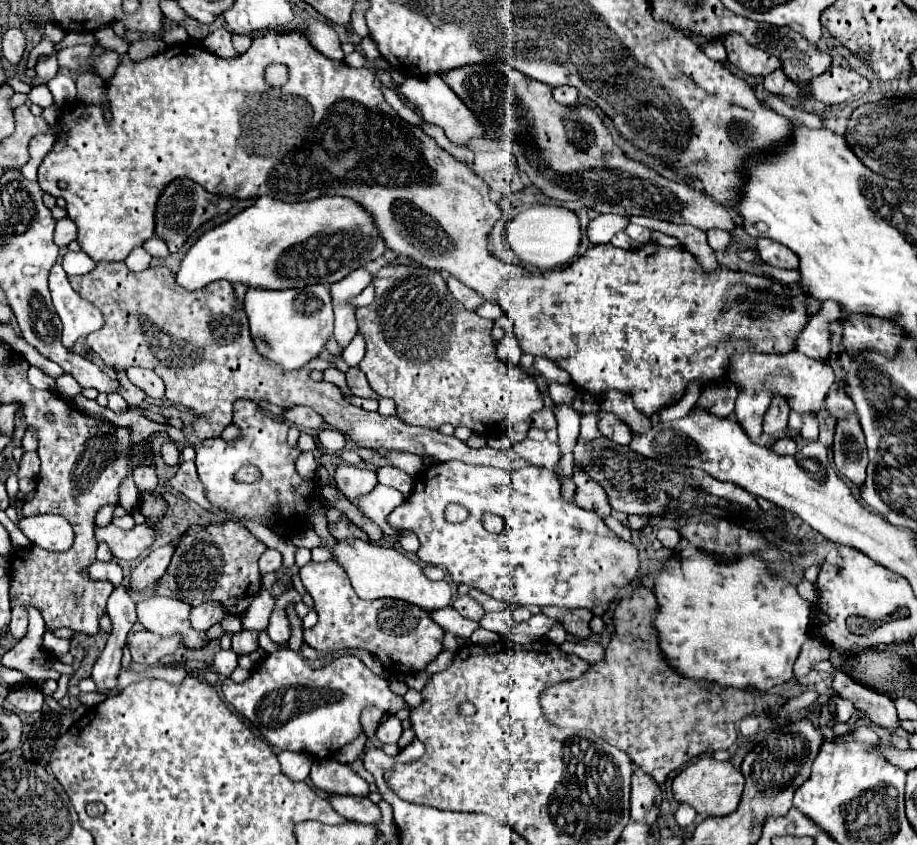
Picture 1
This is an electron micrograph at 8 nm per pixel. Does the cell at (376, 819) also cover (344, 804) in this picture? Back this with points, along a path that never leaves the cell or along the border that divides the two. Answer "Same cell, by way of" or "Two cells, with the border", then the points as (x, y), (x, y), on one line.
Same cell, by way of (360, 813)

